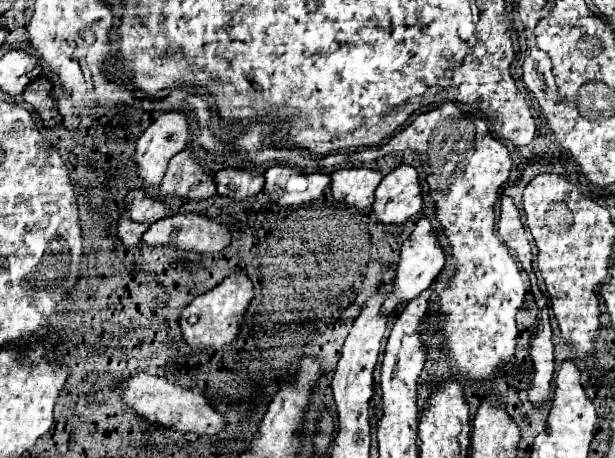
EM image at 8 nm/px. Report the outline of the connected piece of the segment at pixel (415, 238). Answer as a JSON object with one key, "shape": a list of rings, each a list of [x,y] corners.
{"shape":[[[424,214],[424,216],[418,220],[418,224],[416,224],[412,236],[410,236],[410,238],[404,242],[404,246],[402,246],[400,262],[398,262],[398,268],[396,268],[396,282],[394,282],[392,290],[390,290],[388,300],[384,302],[384,310],[392,312],[398,304],[408,302],[410,298],[416,298],[422,290],[426,290],[426,288],[432,284],[432,280],[440,274],[440,270],[444,268],[446,258],[448,258],[448,256],[446,256],[446,252],[442,250],[438,238],[436,238],[436,234],[434,234],[432,222],[430,222],[430,218]]]}

